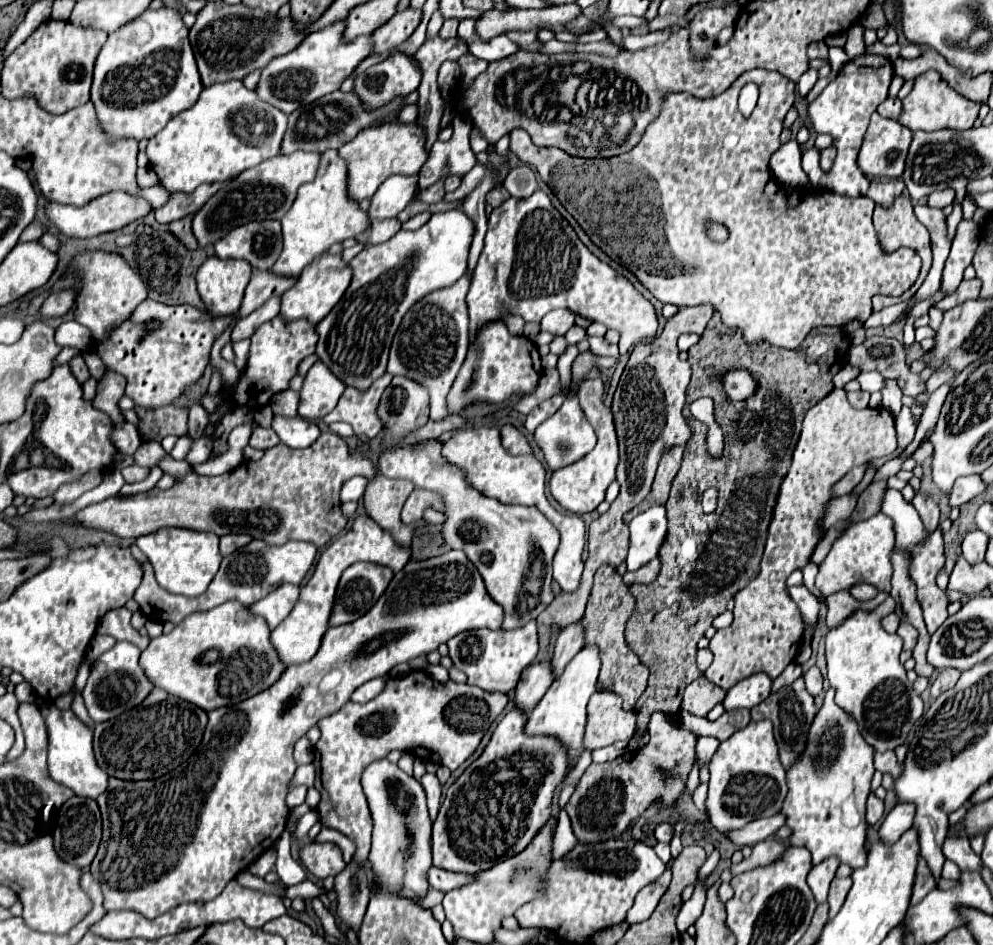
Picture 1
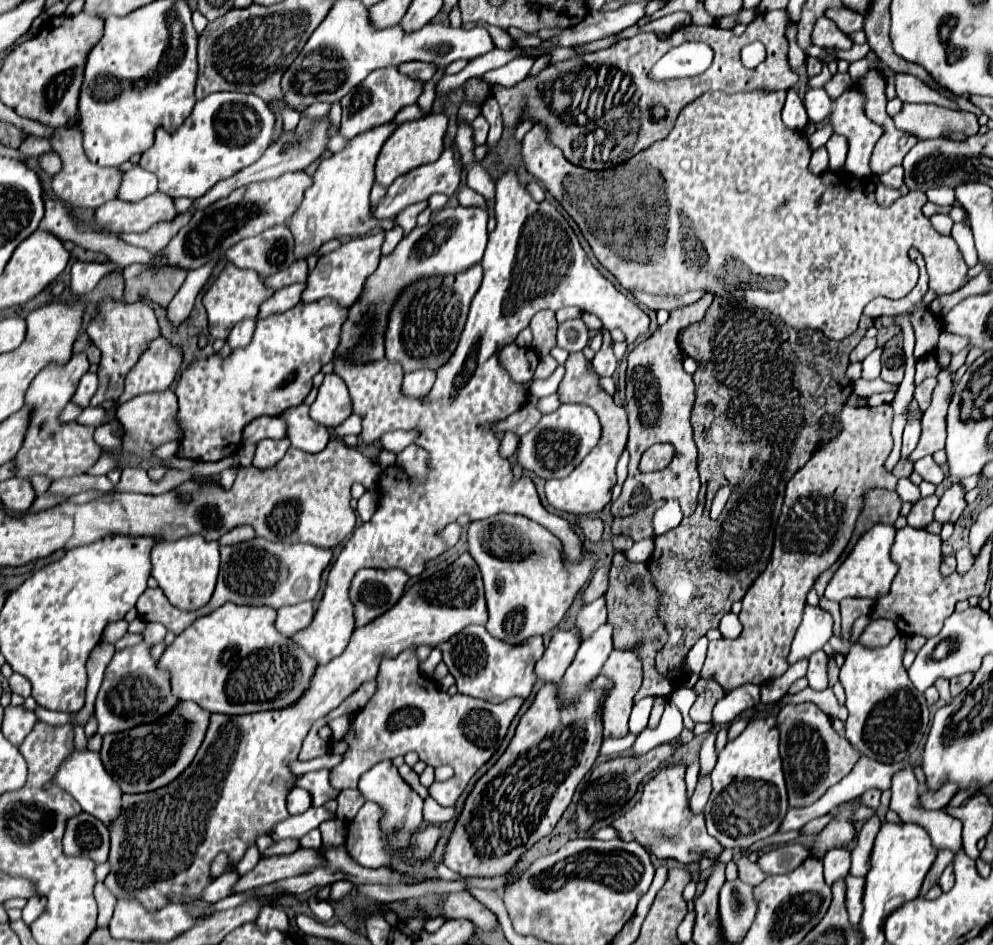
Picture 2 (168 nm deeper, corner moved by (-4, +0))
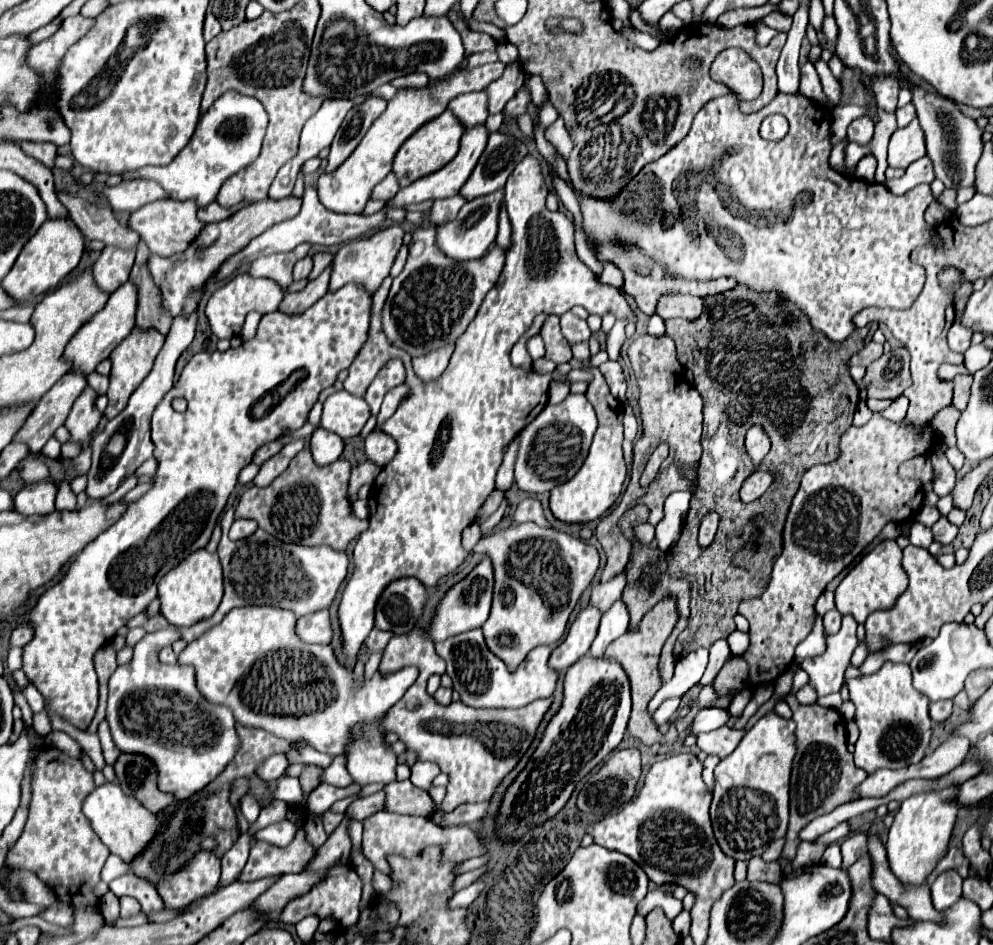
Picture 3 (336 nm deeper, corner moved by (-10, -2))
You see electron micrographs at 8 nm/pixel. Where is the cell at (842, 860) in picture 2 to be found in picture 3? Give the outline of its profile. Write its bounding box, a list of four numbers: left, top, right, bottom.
[842,834,866,870]

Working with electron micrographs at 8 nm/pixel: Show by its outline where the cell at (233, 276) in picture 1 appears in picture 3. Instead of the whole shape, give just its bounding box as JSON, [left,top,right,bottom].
[206,274,284,338]

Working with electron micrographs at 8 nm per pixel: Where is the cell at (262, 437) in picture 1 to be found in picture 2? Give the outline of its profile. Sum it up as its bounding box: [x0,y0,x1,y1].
[252,438,290,470]

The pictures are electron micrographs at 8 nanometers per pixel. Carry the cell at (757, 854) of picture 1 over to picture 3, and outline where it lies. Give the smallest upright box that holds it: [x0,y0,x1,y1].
[790,842,826,870]

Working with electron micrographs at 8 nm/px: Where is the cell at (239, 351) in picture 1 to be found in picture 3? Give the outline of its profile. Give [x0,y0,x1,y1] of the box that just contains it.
[242,312,262,340]

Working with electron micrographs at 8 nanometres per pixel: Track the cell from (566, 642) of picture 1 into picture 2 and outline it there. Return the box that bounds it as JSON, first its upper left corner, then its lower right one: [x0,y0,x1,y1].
[576,596,606,638]

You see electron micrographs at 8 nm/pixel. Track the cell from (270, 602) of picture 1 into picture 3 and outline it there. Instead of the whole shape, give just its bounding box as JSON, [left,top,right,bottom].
[296,610,332,644]

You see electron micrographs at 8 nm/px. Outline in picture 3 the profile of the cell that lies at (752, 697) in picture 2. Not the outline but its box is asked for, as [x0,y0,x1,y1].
[692,708,730,734]

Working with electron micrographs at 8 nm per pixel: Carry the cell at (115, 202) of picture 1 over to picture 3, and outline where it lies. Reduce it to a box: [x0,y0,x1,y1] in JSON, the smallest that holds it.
[130,198,204,256]

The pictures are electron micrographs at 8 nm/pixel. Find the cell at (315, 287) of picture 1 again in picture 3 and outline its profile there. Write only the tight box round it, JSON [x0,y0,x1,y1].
[328,226,404,294]

